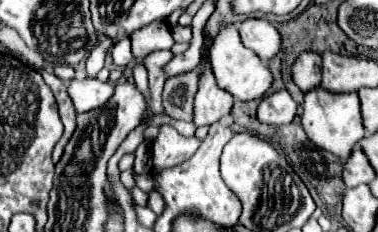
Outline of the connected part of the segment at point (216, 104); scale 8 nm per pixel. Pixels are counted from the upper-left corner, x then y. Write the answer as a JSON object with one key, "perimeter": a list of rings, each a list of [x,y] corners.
{"perimeter":[[[209,66],[201,70],[201,84],[195,96],[195,126],[209,126],[225,116],[233,106],[233,96],[225,90],[217,88],[213,72]]]}

